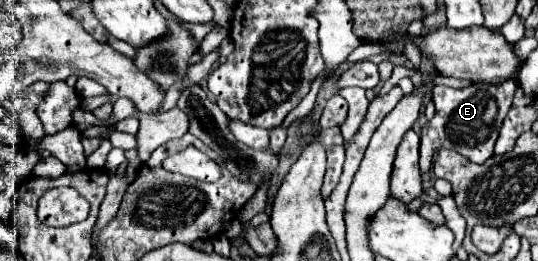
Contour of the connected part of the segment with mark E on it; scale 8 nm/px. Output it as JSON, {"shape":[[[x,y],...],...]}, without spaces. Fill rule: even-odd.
{"shape":[[[510,79],[502,85],[468,85],[464,89],[452,87],[434,87],[432,99],[436,105],[436,115],[430,123],[424,125],[424,133],[420,135],[420,171],[430,169],[430,161],[434,151],[440,147],[450,147],[462,155],[466,155],[474,163],[484,163],[494,153],[494,143],[498,139],[502,121],[512,105],[514,91],[518,89],[518,81]]]}

